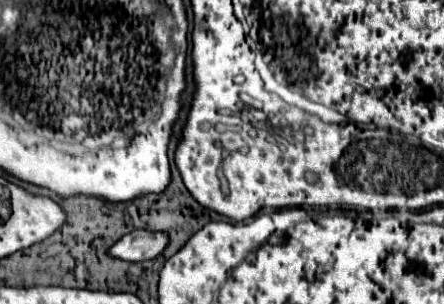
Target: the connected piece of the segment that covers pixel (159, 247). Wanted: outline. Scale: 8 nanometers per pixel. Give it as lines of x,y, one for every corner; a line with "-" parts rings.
138,229
130,231
124,235
112,249
110,255
120,257
124,261
148,261
156,259
166,247
168,247
168,233
164,231
148,231
148,229

